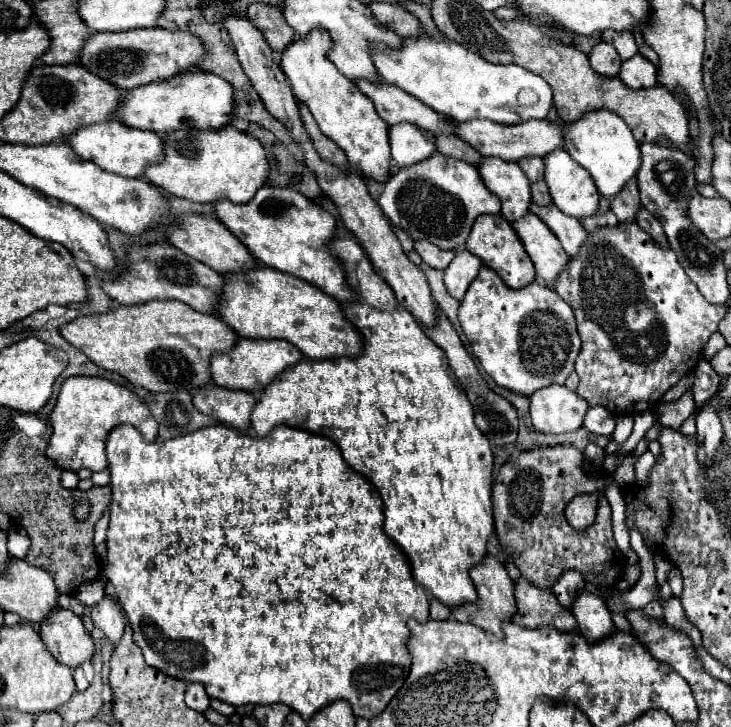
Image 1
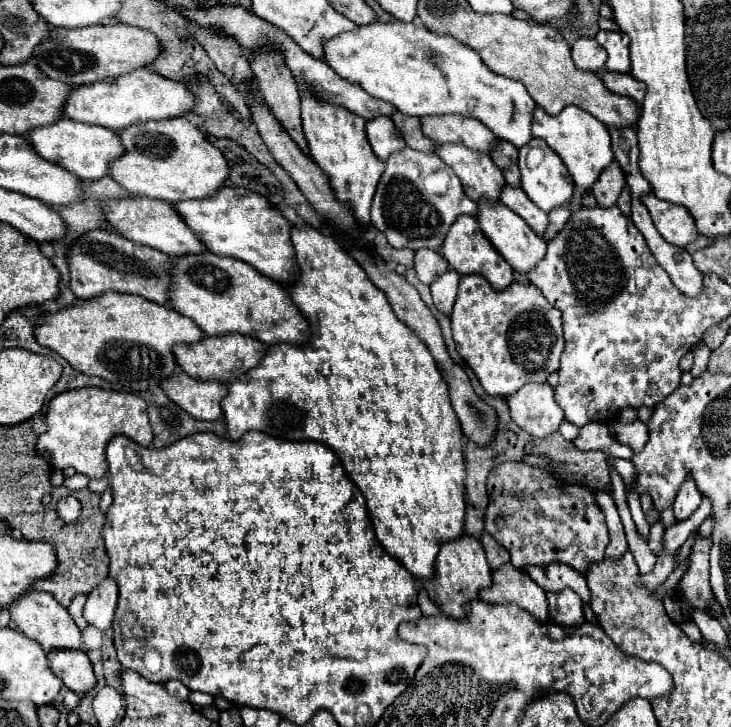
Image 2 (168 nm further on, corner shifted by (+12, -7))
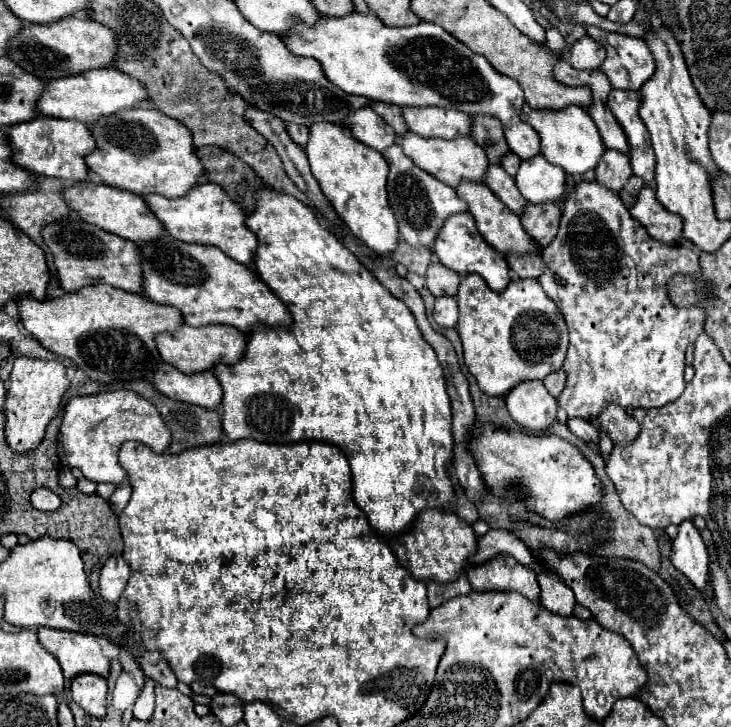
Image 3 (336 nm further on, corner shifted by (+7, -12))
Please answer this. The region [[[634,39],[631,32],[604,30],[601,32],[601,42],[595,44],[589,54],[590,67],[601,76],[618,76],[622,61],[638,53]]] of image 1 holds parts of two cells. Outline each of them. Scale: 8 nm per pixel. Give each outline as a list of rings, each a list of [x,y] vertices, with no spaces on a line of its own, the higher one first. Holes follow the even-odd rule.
[[[604,30],[601,32],[601,41],[612,44],[616,48],[621,60],[628,60],[638,53],[638,45],[631,32]]]
[[[599,42],[589,54],[590,67],[601,76],[616,77],[621,70],[622,60],[612,44]]]

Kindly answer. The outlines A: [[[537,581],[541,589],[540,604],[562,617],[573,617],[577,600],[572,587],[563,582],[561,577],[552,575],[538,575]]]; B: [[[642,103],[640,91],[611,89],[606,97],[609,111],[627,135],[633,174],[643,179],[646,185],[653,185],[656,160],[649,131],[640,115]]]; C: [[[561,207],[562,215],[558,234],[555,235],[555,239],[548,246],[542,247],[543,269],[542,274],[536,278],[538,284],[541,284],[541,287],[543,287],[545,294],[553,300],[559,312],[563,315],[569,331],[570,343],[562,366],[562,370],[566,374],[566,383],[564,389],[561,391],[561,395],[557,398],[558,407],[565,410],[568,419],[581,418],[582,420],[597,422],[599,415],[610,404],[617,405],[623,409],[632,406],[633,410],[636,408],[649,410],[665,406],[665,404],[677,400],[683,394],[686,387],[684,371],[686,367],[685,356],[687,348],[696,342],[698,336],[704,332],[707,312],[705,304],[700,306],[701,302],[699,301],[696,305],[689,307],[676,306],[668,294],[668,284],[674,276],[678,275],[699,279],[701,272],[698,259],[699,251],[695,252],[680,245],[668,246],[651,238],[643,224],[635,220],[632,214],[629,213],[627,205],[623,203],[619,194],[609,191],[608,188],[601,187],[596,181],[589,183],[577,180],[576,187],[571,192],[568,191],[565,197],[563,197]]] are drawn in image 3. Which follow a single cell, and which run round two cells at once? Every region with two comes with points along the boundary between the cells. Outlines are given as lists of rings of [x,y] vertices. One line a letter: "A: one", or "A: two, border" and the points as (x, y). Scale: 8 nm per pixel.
A: one
B: one
C: one

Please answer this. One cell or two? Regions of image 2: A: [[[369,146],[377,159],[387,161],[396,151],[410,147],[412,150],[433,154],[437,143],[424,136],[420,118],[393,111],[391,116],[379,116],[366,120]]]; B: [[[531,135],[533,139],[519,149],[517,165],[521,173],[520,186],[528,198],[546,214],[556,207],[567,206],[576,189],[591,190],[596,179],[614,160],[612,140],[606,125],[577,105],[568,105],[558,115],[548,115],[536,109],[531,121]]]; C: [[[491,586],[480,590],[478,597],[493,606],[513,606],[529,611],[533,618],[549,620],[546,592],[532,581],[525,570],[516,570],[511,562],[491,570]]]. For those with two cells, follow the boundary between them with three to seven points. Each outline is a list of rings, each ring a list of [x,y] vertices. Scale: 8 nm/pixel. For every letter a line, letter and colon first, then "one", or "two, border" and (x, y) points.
A: two, border (390, 116), (389, 118), (395, 129), (406, 145)
B: two, border (533, 138), (541, 138), (558, 155), (576, 188)
C: one

